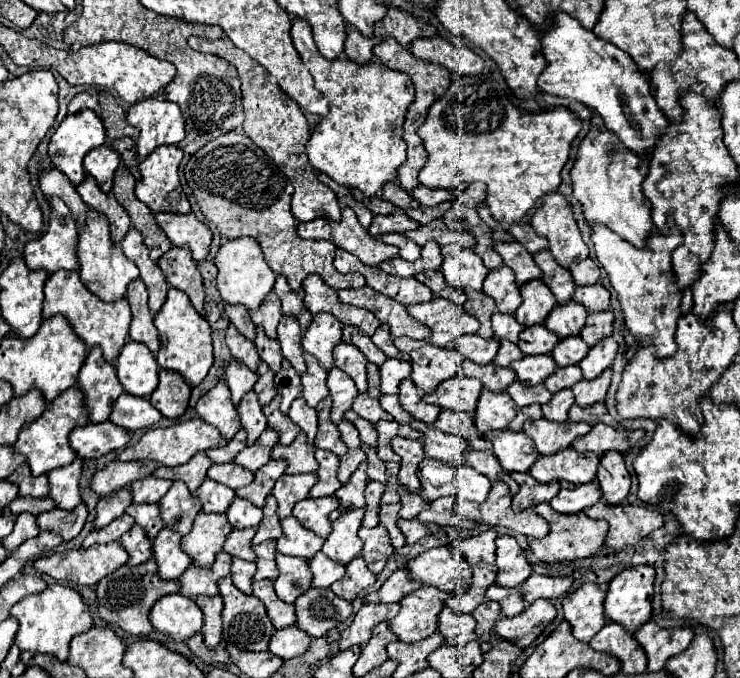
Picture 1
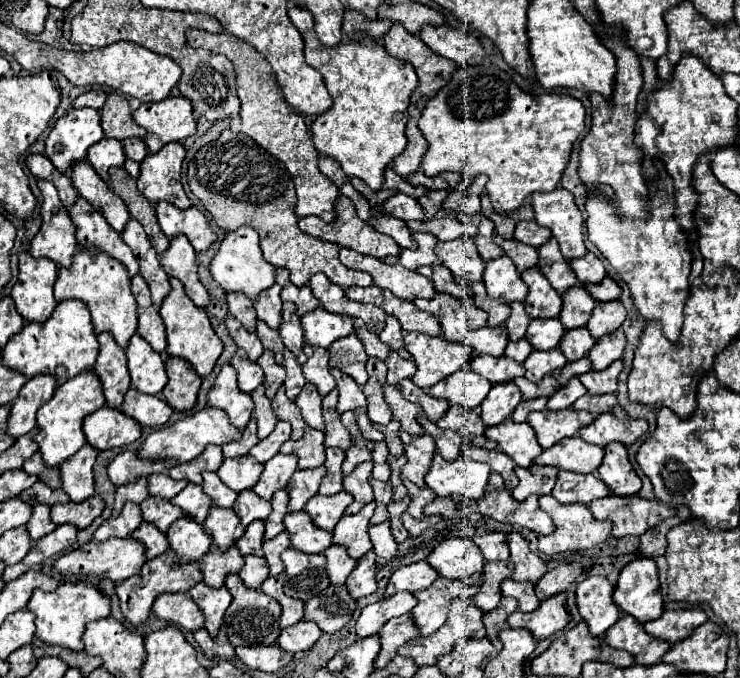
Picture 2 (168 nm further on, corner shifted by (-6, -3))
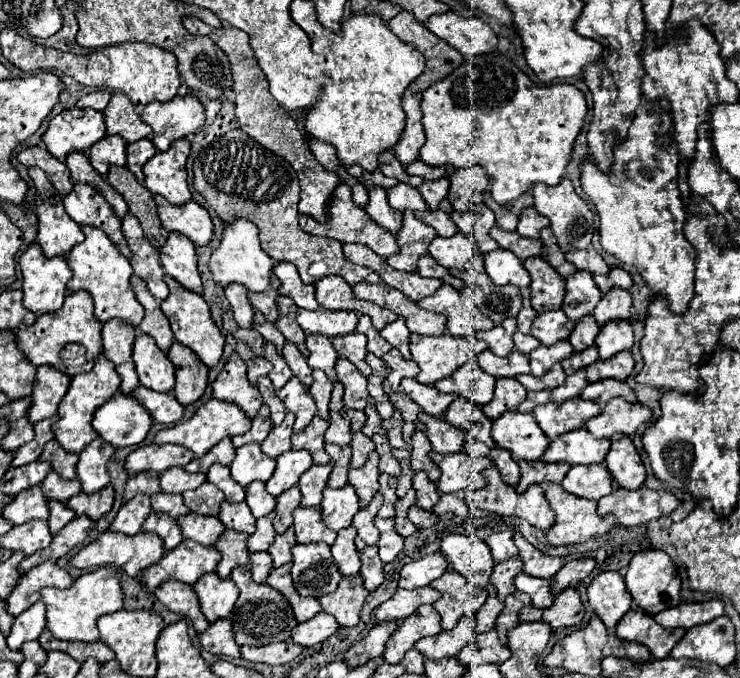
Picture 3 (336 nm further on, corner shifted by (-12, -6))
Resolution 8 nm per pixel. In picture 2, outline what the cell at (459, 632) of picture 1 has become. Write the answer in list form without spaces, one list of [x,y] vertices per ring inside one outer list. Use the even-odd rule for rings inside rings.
[[[456,598],[450,606],[450,614],[446,624],[458,638],[474,638],[480,640],[486,636],[482,624],[482,610],[478,610],[470,598]]]

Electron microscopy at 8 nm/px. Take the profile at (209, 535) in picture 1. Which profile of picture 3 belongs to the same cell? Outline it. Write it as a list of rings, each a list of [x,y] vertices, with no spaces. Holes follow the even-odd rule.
[[[224,501],[218,519],[224,523],[226,529],[236,529],[242,533],[254,533],[256,529],[256,517],[252,517],[252,511],[244,501],[242,503]]]

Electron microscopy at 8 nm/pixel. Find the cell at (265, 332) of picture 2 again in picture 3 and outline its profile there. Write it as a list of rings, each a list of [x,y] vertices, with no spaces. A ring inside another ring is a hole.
[[[258,311],[254,313],[254,323],[252,323],[252,327],[254,327],[256,331],[260,331],[260,335],[262,335],[266,341],[274,343],[278,351],[280,351],[280,349],[282,349],[282,345],[286,343],[284,335],[278,331],[278,327],[276,327],[274,323],[270,323],[268,319],[264,319],[264,315],[260,315]]]

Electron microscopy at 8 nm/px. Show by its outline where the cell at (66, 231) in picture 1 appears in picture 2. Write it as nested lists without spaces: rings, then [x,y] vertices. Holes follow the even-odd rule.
[[[38,180],[38,188],[44,196],[42,202],[42,228],[34,236],[30,254],[34,258],[48,258],[58,266],[70,268],[76,254],[74,224],[68,210],[60,204],[56,188],[48,180]]]

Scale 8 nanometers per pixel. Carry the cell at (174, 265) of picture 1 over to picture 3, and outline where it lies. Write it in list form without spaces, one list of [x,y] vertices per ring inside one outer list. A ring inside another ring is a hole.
[[[170,233],[166,243],[160,247],[160,263],[164,273],[174,277],[182,287],[202,293],[200,273],[196,269],[196,249],[194,243],[180,233]]]

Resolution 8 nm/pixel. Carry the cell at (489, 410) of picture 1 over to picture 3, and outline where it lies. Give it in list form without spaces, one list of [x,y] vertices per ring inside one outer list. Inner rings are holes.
[[[496,379],[494,397],[490,403],[482,407],[488,419],[496,421],[504,411],[518,409],[518,405],[526,399],[526,389],[516,379]]]

